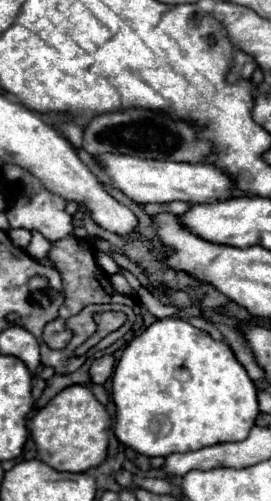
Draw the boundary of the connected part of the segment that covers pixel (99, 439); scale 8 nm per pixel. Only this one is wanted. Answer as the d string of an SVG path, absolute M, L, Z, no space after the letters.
M68 386L58 392L28 422L30 434L38 446L40 460L60 472L86 472L106 458L110 416L88 386Z

